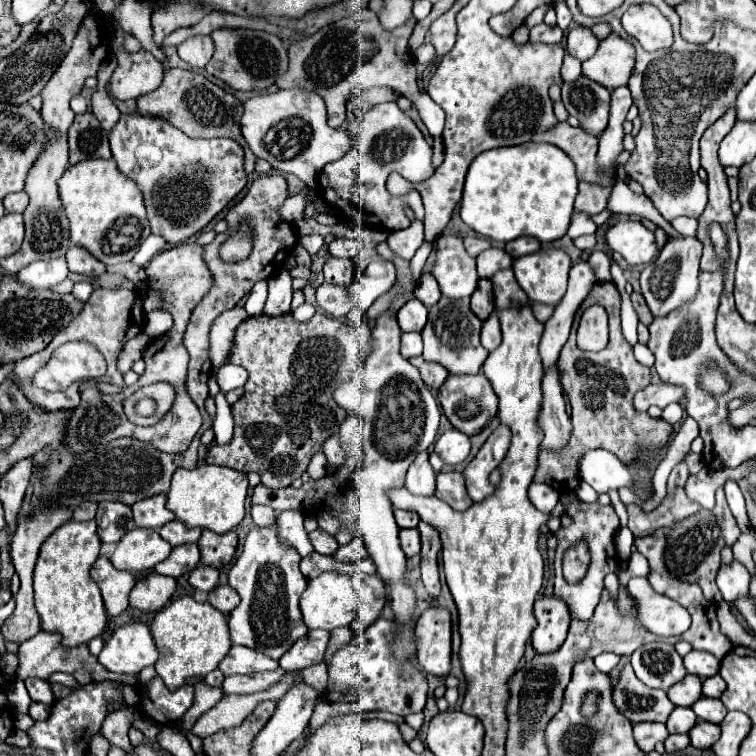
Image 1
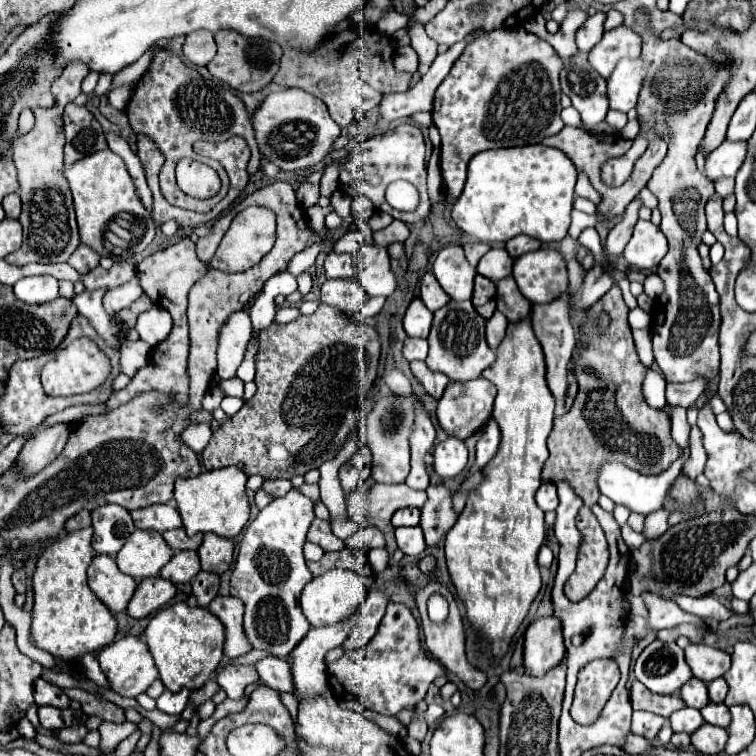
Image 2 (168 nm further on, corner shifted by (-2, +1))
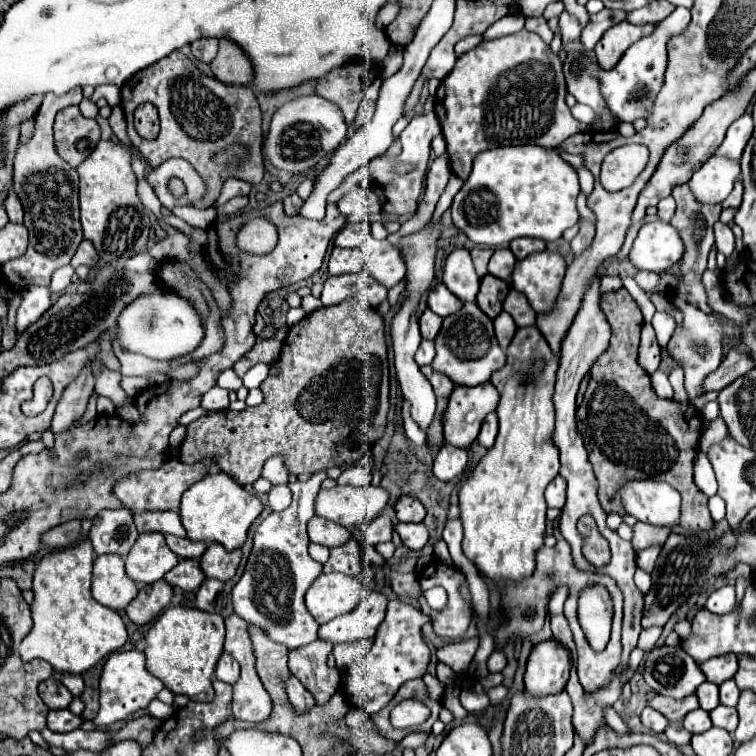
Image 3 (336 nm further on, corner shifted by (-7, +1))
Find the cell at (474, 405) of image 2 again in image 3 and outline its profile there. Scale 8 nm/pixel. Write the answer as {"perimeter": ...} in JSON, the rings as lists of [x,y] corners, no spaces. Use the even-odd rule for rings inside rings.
{"perimeter":[[[491,382],[479,386],[455,386],[449,398],[449,406],[443,414],[445,442],[459,448],[469,448],[489,412],[495,412],[499,404],[499,392]]]}

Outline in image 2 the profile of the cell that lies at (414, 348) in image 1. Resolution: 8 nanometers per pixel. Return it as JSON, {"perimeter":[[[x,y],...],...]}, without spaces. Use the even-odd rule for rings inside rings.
{"perimeter":[[[406,338],[406,344],[404,344],[404,358],[408,362],[412,360],[426,360],[428,356],[428,342],[424,338]]]}

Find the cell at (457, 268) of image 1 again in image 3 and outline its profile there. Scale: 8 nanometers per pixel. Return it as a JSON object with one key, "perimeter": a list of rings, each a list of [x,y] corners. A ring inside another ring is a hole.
{"perimeter":[[[457,248],[447,256],[443,266],[443,282],[461,302],[475,300],[479,292],[479,276],[475,274],[467,248]]]}

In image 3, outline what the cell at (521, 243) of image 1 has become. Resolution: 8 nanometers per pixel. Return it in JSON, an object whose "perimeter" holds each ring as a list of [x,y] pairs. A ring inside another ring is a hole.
{"perimeter":[[[515,238],[509,248],[511,248],[511,252],[515,254],[517,260],[523,260],[525,256],[529,256],[533,252],[545,250],[545,242],[537,240],[537,238]]]}

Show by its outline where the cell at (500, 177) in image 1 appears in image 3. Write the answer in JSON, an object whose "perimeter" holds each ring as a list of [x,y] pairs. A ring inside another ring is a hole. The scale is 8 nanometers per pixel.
{"perimeter":[[[503,146],[495,150],[485,150],[473,160],[473,170],[467,182],[453,198],[451,214],[455,226],[463,230],[469,240],[481,246],[493,248],[509,244],[511,240],[521,236],[553,242],[559,240],[567,228],[579,222],[579,212],[575,208],[577,196],[579,196],[577,170],[571,164],[567,164],[555,148],[547,150],[543,146]]]}

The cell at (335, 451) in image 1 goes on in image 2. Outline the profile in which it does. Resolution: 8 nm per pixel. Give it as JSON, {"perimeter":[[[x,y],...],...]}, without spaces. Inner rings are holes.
{"perimeter":[[[342,464],[338,478],[340,478],[340,486],[344,492],[352,492],[360,482],[360,474],[352,464]]]}

